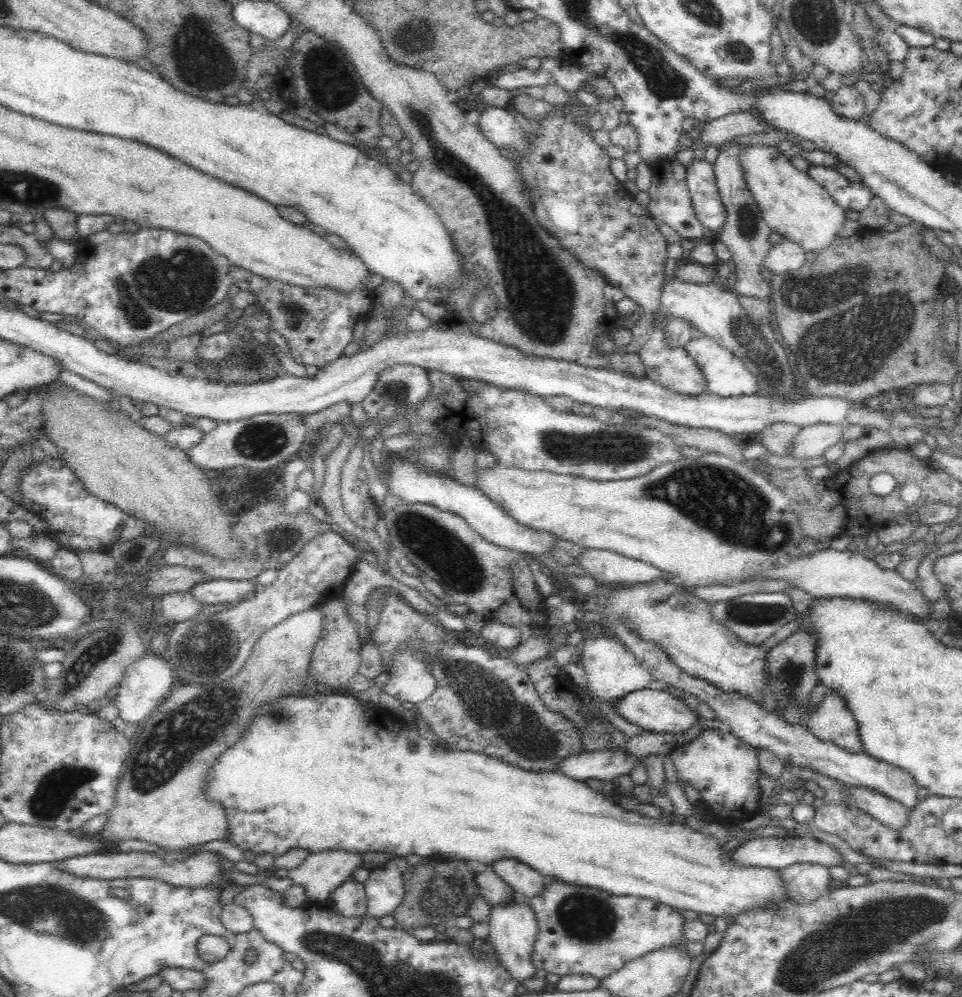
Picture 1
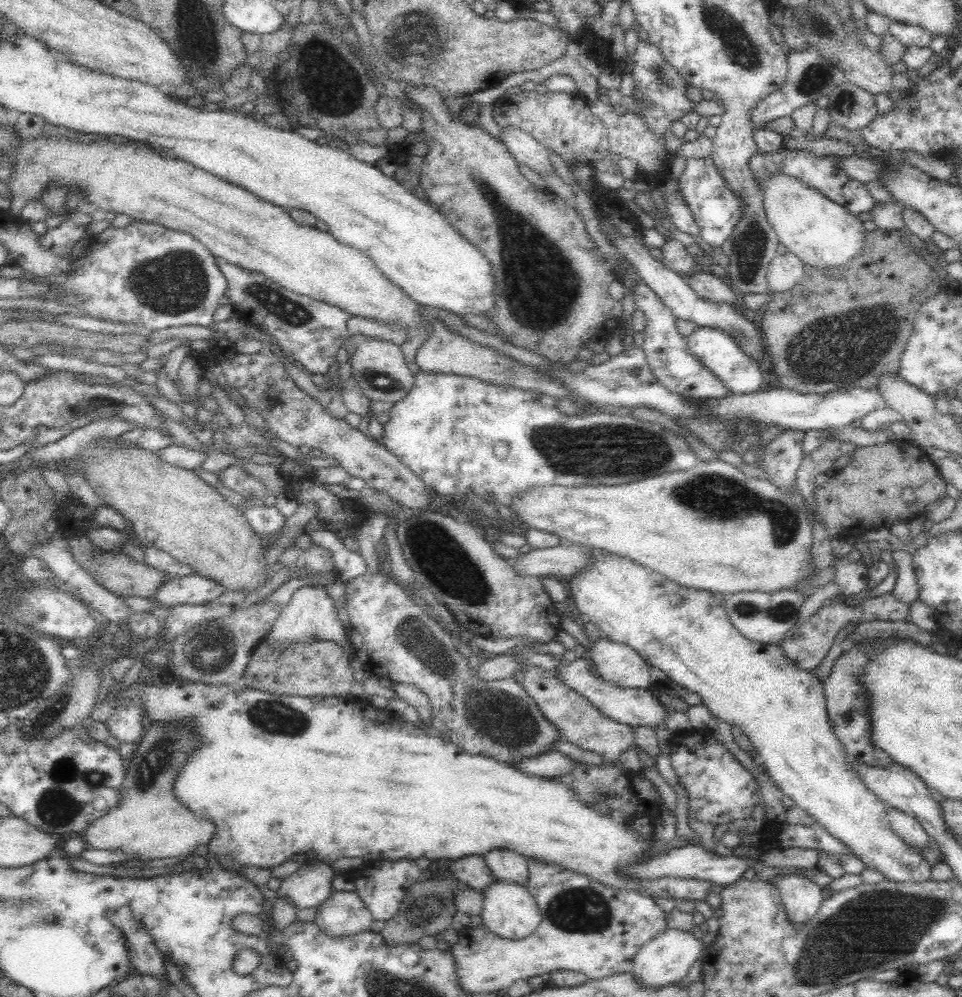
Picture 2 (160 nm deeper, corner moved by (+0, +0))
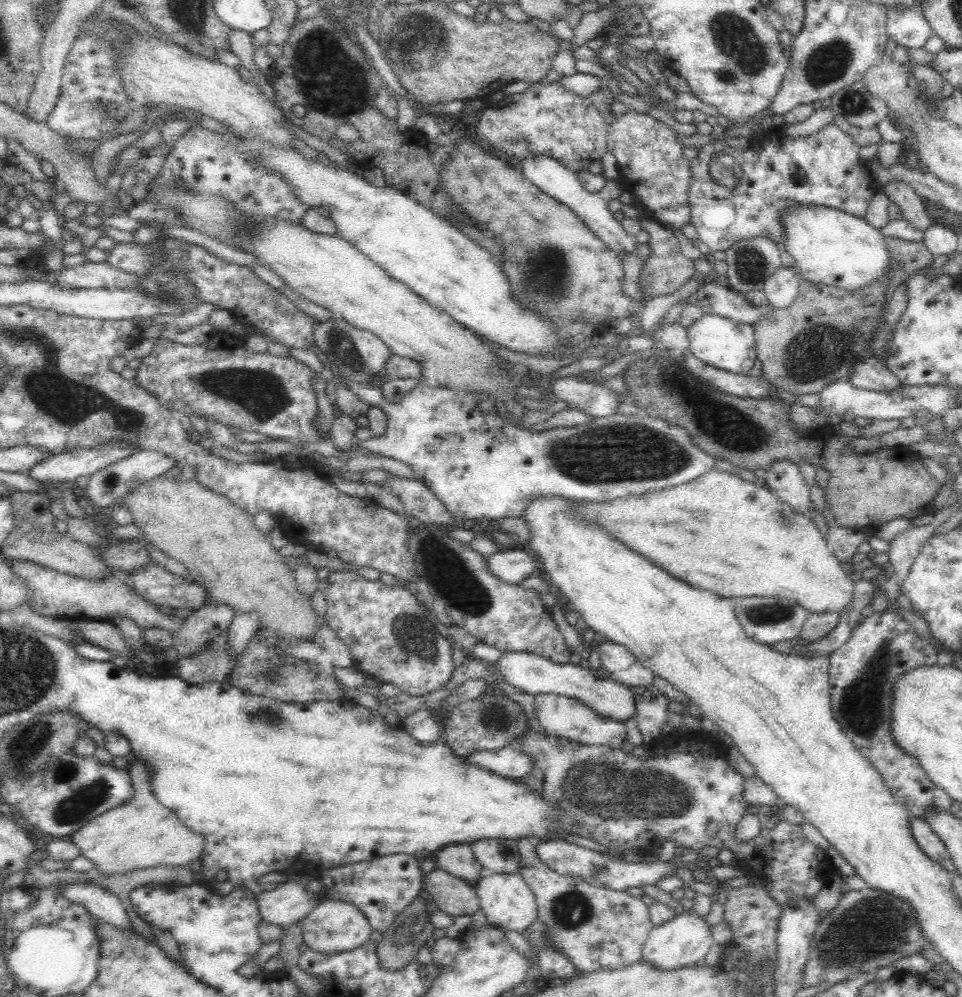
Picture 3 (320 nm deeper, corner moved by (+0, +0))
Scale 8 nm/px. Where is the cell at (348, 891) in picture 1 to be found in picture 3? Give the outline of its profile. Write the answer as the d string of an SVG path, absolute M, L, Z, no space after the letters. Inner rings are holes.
M321 899L301 921L304 946L322 954L338 954L351 951L369 940L373 931L366 916L352 903L342 900Z

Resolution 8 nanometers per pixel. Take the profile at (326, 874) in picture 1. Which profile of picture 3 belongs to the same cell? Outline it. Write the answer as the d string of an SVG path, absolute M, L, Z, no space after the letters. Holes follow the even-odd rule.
M284 881L274 890L254 893L260 920L284 928L300 922L321 900L320 895L307 892L304 884Z

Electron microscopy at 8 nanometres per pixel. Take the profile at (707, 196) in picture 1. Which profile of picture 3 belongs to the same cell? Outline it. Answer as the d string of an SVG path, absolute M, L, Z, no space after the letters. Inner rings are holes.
M834 122L821 127L817 132L801 137L790 137L784 133L786 125L777 126L769 133L761 132L760 136L753 137L746 150L736 149L725 141L713 140L697 150L691 160L691 187L688 191L691 208L691 224L697 231L699 241L704 243L712 253L728 251L734 244L742 240L756 240L768 238L779 250L786 242L786 229L782 223L782 216L786 209L800 205L814 205L816 207L835 208L851 216L865 218L870 208L870 201L874 196L872 182L864 172L865 161L859 155L859 144ZM726 152L731 154L741 164L743 175L737 187L729 189L714 183L708 175L708 162L712 154Z

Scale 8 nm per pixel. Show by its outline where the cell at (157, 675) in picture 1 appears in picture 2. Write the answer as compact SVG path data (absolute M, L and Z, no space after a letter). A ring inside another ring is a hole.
M130 702L128 708L115 710L105 722L110 735L121 743L137 745L145 734L146 724L143 719L143 709L139 702Z

